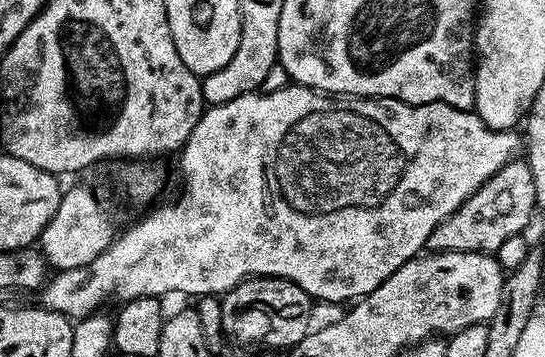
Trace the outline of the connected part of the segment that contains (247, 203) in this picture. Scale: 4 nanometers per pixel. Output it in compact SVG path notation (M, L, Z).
M285 84L282 90L265 93L244 94L235 100L227 100L227 104L209 106L201 115L199 124L195 124L195 132L191 132L179 151L181 170L185 173L185 187L181 195L174 202L162 201L154 205L148 211L150 214L139 219L126 234L118 233L112 244L99 256L95 256L91 264L56 271L39 291L40 305L70 320L80 320L98 313L109 297L118 298L118 303L124 304L136 298L161 298L165 294L220 296L246 278L286 278L299 284L299 288L303 288L303 292L307 292L318 303L349 304L375 292L383 280L390 278L412 258L418 257L425 250L427 236L435 232L439 223L455 213L469 195L474 194L491 176L495 176L495 172L499 172L499 168L514 161L518 157L517 149L523 146L522 139L518 135L517 139L513 130L492 130L476 112L460 110L442 102L424 102L414 106L412 102L400 102L394 98L330 96L296 84Z

